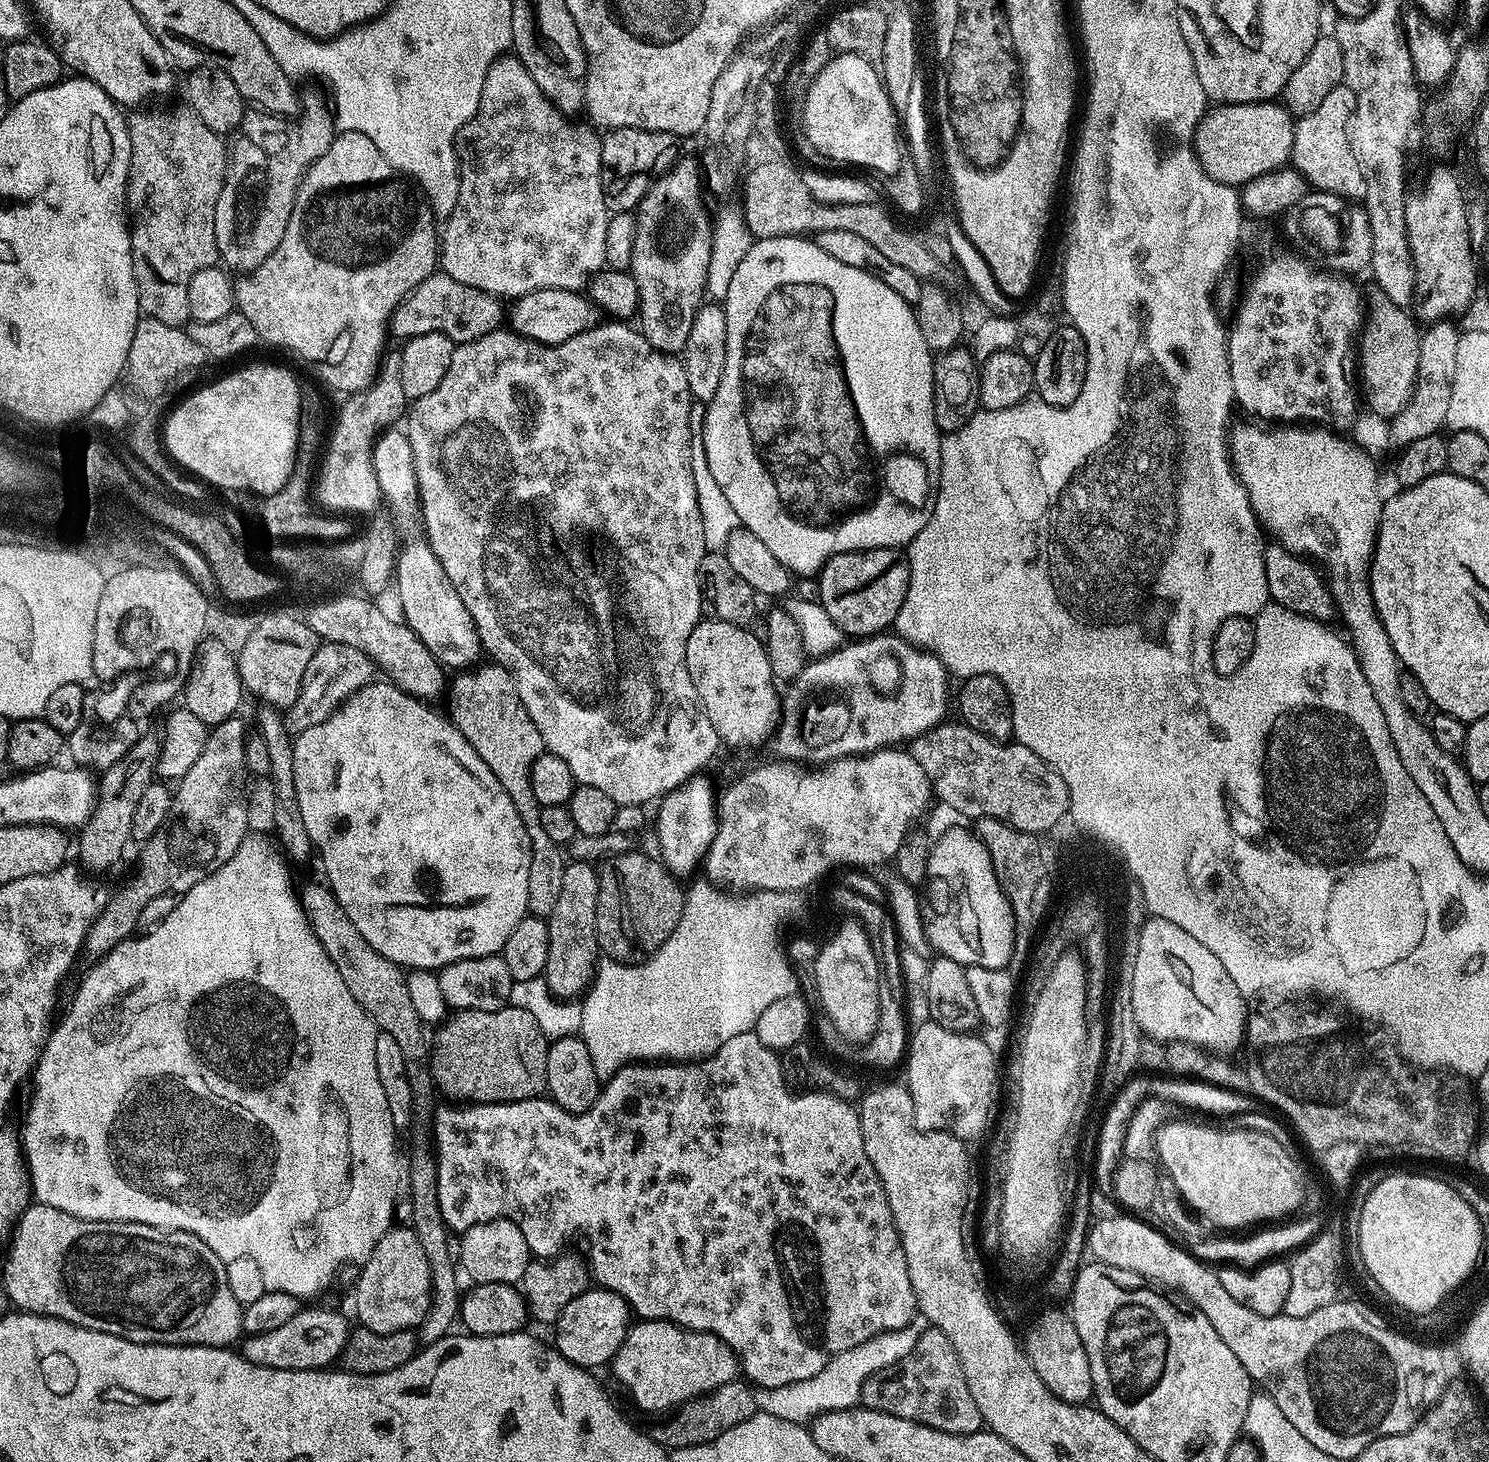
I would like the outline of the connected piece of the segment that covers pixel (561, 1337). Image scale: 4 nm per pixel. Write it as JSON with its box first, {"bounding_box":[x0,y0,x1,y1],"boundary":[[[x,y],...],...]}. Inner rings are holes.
{"bounding_box":[554,1286,630,1370],"boundary":[[[599,1286],[589,1287],[587,1292],[578,1294],[567,1304],[566,1310],[556,1319],[554,1347],[567,1360],[580,1368],[597,1370],[609,1363],[616,1351],[622,1346],[630,1327],[630,1309],[628,1303],[617,1294]]]}

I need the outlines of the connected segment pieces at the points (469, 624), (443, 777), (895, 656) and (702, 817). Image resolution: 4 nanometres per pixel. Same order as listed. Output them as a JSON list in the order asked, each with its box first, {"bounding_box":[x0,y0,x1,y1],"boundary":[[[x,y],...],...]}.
[{"bounding_box":[394,553,482,669],"boundary":[[[420,553],[405,557],[401,566],[396,567],[394,580],[397,585],[400,583],[403,623],[414,629],[416,637],[428,647],[430,654],[434,654],[434,658],[445,669],[471,669],[476,664],[475,660],[482,656],[480,631],[476,629],[474,618],[470,618],[470,610],[466,610],[466,602],[462,602],[446,570],[442,570],[442,562],[438,562],[438,558],[433,559]]]},{"bounding_box":[293,682,532,970],"boundary":[[[373,682],[360,688],[352,696],[349,696],[332,715],[326,717],[322,722],[318,722],[318,726],[310,726],[305,732],[299,733],[295,737],[293,743],[293,762],[294,762],[294,786],[298,790],[298,807],[302,809],[302,822],[306,822],[306,834],[310,834],[312,839],[312,847],[318,853],[320,852],[320,860],[324,863],[324,872],[326,883],[331,888],[332,893],[338,898],[338,902],[342,906],[342,910],[346,910],[346,914],[350,918],[350,922],[354,922],[354,926],[358,926],[358,934],[362,934],[362,938],[366,938],[366,942],[370,942],[370,946],[374,946],[374,950],[378,950],[378,954],[382,954],[382,958],[386,958],[390,962],[400,965],[404,970],[439,970],[445,968],[447,964],[453,964],[459,960],[469,960],[470,958],[482,958],[483,956],[497,955],[503,949],[506,938],[510,938],[510,934],[514,930],[514,926],[518,926],[518,922],[522,922],[522,918],[529,915],[528,911],[528,879],[530,878],[530,858],[532,857],[532,843],[527,837],[527,829],[522,824],[522,819],[518,816],[518,812],[514,808],[513,802],[510,800],[509,794],[502,788],[502,783],[498,782],[498,778],[494,776],[490,767],[486,766],[486,762],[478,756],[474,750],[474,746],[463,737],[463,734],[452,723],[447,715],[439,716],[425,701],[417,700],[415,696],[409,696],[401,688],[396,687],[391,682]]]},{"bounding_box":[778,634,950,762],"boundary":[[[877,634],[857,639],[855,642],[845,643],[835,652],[831,652],[829,656],[821,656],[805,663],[803,670],[798,674],[798,678],[787,685],[788,693],[785,691],[782,696],[778,740],[780,736],[781,742],[788,744],[787,759],[792,762],[827,762],[838,760],[841,756],[867,754],[889,746],[903,745],[903,740],[906,742],[915,739],[917,736],[923,736],[925,732],[936,727],[945,719],[944,707],[948,704],[948,680],[950,681],[950,673],[937,656],[921,650],[915,644],[909,644],[907,640],[895,634]]]},{"bounding_box":[656,774,718,878],"boundary":[[[697,774],[667,793],[659,804],[660,813],[656,816],[656,840],[660,843],[658,856],[673,876],[683,878],[705,863],[716,837],[718,800],[715,795],[712,797],[711,782],[704,774]]]}]

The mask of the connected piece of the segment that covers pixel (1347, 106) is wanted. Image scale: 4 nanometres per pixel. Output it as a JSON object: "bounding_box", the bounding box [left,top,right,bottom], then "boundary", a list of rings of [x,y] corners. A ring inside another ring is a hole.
{"bounding_box":[1291,83,1366,202],"boundary":[[[1341,83],[1319,104],[1318,110],[1299,117],[1292,134],[1291,167],[1295,168],[1313,189],[1329,192],[1349,202],[1363,201],[1366,194],[1366,178],[1350,150],[1348,118],[1356,106],[1356,95],[1345,83]]]}

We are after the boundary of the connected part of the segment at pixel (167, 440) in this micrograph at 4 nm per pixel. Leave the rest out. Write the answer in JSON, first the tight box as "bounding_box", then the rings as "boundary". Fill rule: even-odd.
{"bounding_box":[162,364,302,498],"boundary":[[[252,364],[249,366],[249,368],[240,368],[237,370],[237,372],[232,372],[229,374],[229,376],[224,376],[221,378],[221,380],[216,380],[213,382],[213,384],[208,384],[205,386],[205,388],[200,388],[197,390],[196,393],[193,394],[193,396],[188,396],[185,398],[184,401],[181,402],[180,405],[177,406],[176,409],[173,410],[172,413],[168,416],[168,421],[165,422],[164,428],[162,427],[162,443],[166,449],[167,455],[171,457],[173,461],[185,473],[191,474],[193,477],[199,478],[205,485],[211,486],[211,484],[217,484],[220,488],[241,488],[244,492],[257,492],[257,497],[263,498],[266,496],[273,496],[275,492],[278,490],[282,490],[282,486],[286,486],[286,482],[290,479],[292,476],[292,469],[296,467],[296,462],[298,459],[298,453],[296,453],[296,447],[299,449],[302,444],[302,437],[300,434],[300,421],[302,419],[302,392],[300,396],[300,384],[298,381],[296,381],[296,376],[294,373],[291,372],[288,368],[283,368],[280,364]]]}

